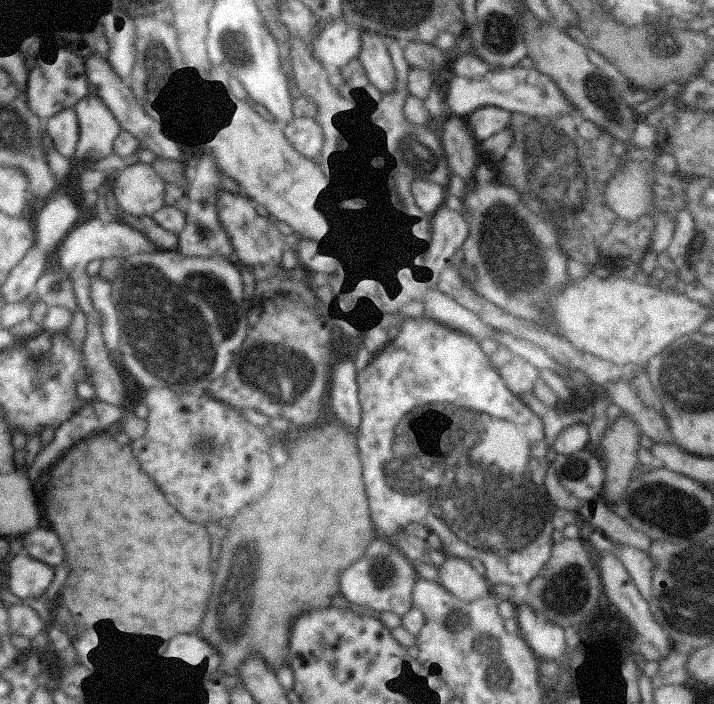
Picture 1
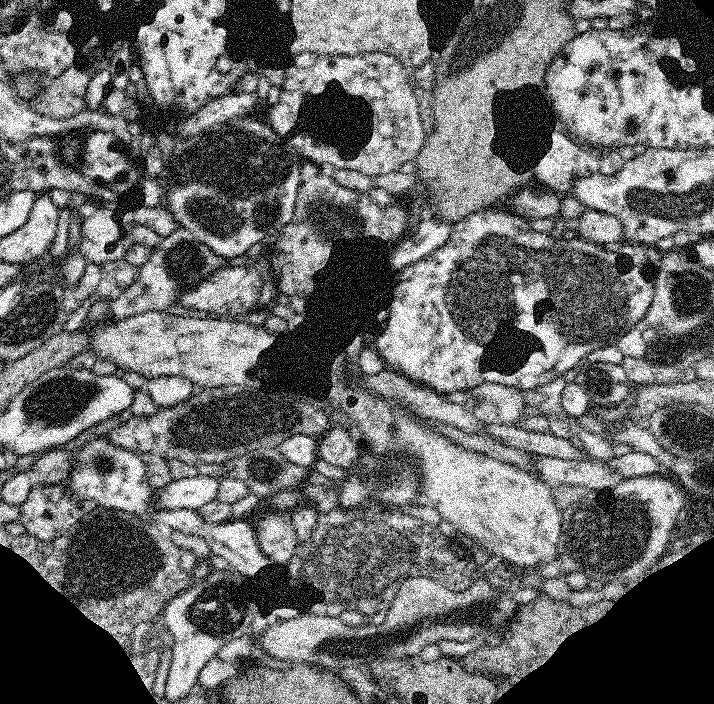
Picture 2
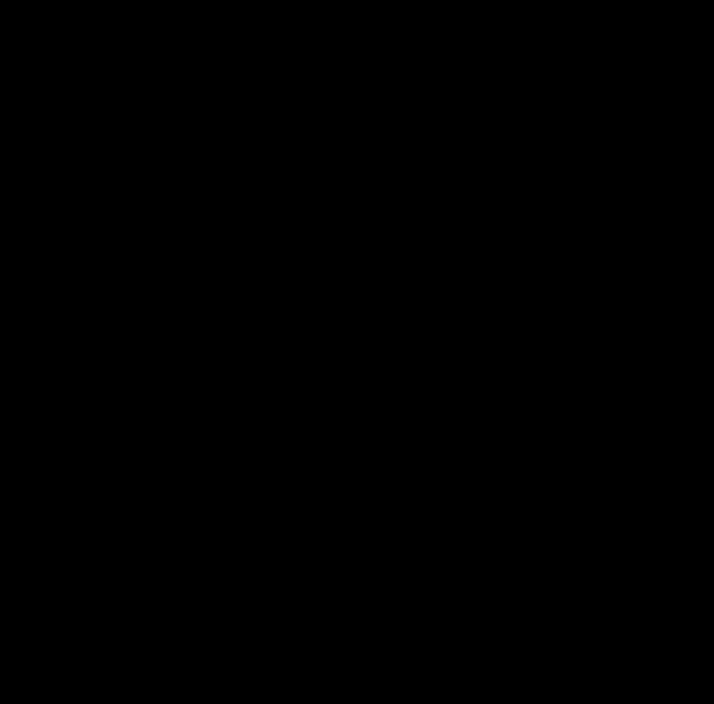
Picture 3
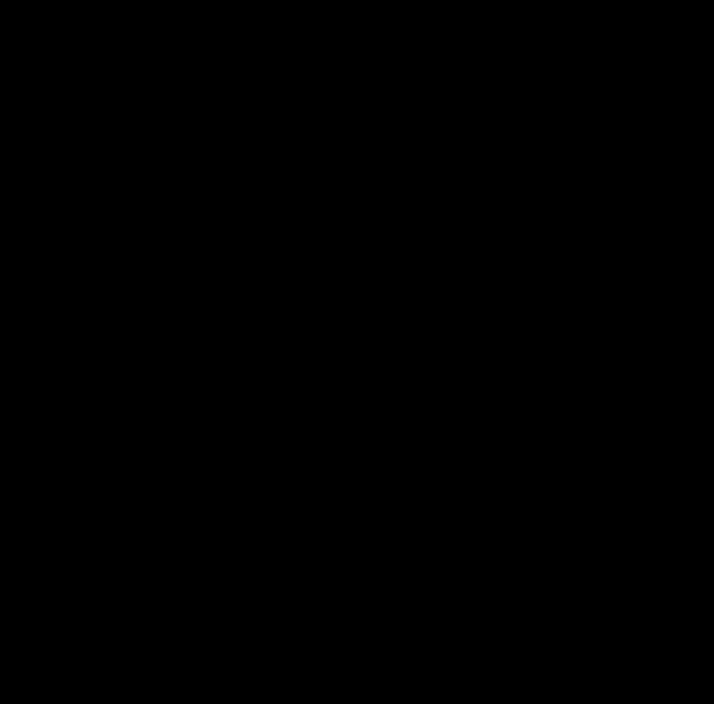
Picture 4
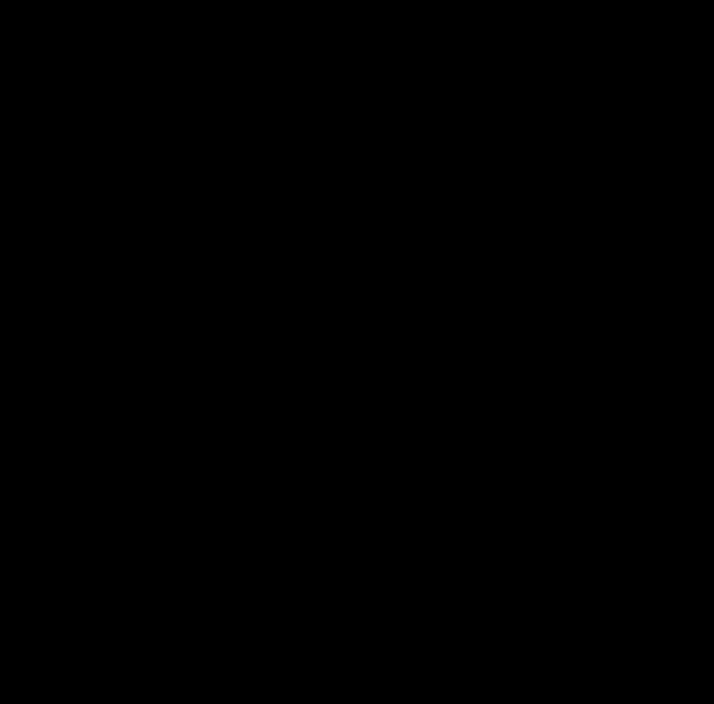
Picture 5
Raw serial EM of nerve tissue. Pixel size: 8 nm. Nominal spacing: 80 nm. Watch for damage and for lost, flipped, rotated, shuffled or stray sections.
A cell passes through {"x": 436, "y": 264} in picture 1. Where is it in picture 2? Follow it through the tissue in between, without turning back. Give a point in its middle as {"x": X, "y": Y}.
{"x": 336, "y": 445}

